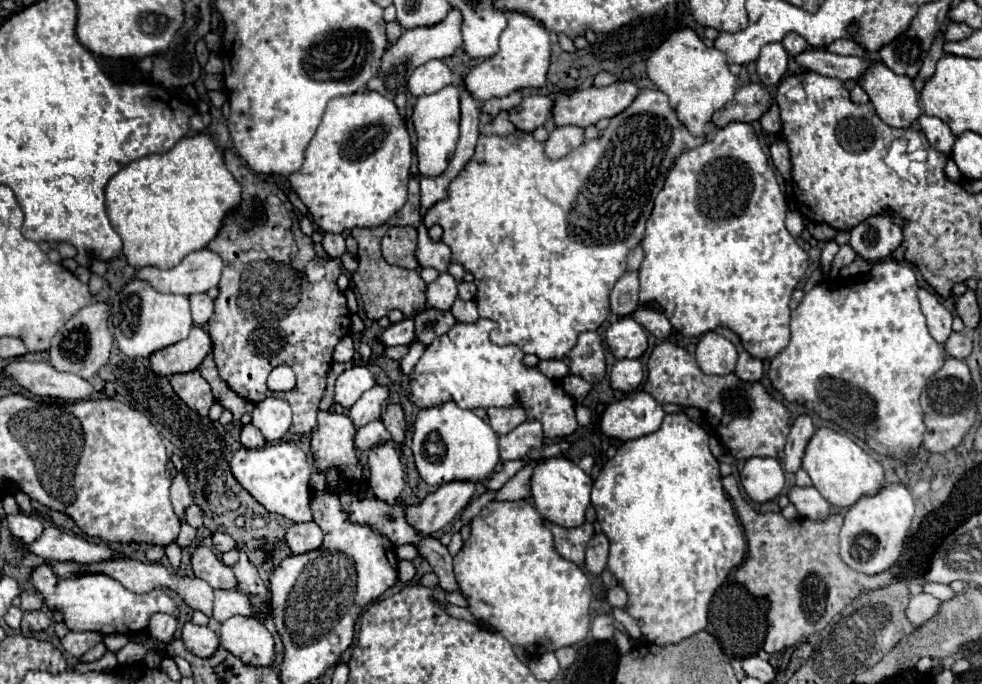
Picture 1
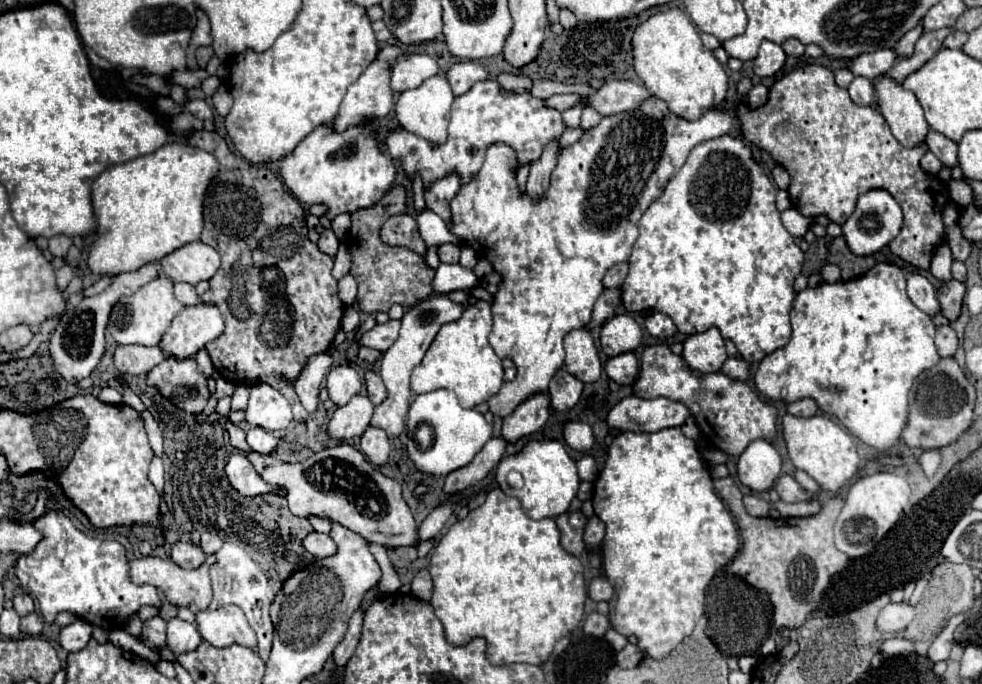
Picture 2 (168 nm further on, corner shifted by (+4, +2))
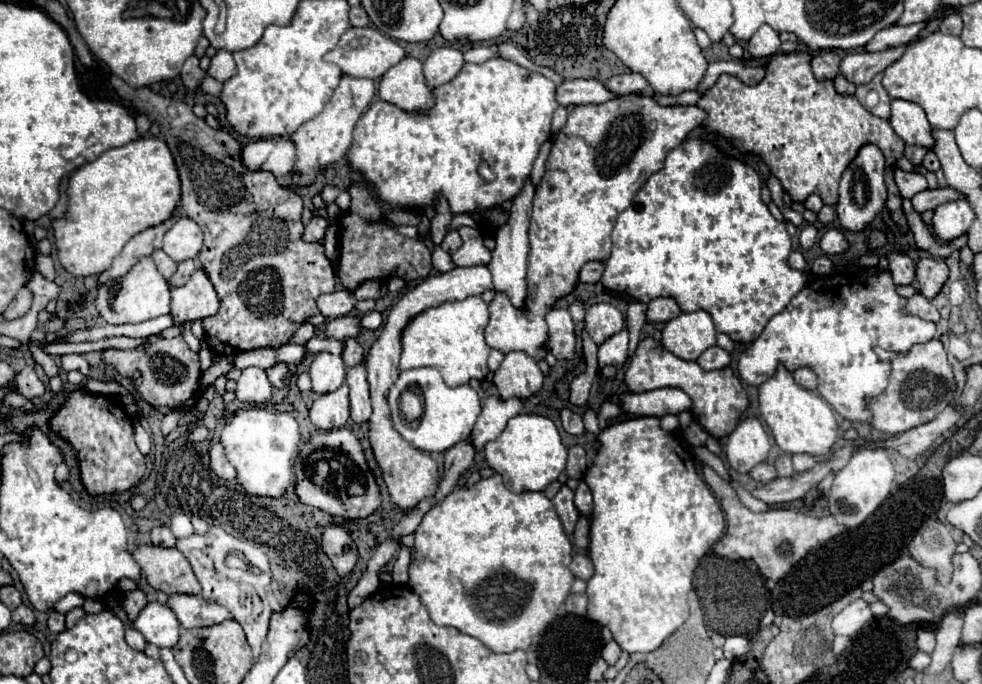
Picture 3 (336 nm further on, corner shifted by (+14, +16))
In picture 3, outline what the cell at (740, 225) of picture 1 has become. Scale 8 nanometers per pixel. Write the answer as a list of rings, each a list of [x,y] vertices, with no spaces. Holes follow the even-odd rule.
[[[686,140],[682,142],[678,148],[674,148],[672,152],[668,152],[666,160],[664,160],[664,168],[654,172],[646,184],[638,190],[638,194],[634,196],[630,208],[626,208],[620,216],[618,216],[618,222],[612,230],[612,254],[610,258],[604,262],[604,274],[602,274],[602,284],[612,290],[612,292],[618,292],[618,294],[626,294],[638,302],[650,302],[654,298],[660,298],[660,296],[670,296],[674,298],[682,312],[696,312],[696,310],[704,310],[712,316],[712,322],[716,326],[716,332],[724,332],[728,334],[734,342],[754,342],[760,332],[764,330],[764,326],[768,324],[768,320],[782,312],[790,300],[808,284],[810,280],[810,274],[806,272],[800,272],[800,270],[792,270],[788,266],[788,254],[790,254],[790,236],[786,232],[786,226],[784,222],[776,220],[770,210],[766,208],[766,204],[760,200],[760,176],[754,172],[754,168],[742,164],[740,160],[734,160],[734,158],[728,158],[724,156],[718,148],[714,148],[712,144],[708,144],[706,140]]]

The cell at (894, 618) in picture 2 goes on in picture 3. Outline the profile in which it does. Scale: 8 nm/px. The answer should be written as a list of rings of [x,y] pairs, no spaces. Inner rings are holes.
[[[854,600],[852,604],[848,604],[842,612],[838,612],[832,620],[832,630],[834,634],[844,634],[844,636],[854,636],[858,634],[870,620],[874,618],[874,614],[868,608],[868,602],[864,600]]]

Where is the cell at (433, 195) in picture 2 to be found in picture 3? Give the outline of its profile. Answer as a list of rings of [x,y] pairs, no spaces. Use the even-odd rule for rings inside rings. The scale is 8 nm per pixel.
[[[438,198],[434,208],[436,208],[436,216],[432,218],[432,242],[434,244],[442,244],[444,236],[448,232],[448,226],[452,222],[452,212],[450,212],[450,208],[448,208],[444,198]]]

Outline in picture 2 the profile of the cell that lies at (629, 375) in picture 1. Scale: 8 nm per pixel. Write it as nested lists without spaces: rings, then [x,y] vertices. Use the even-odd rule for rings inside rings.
[[[626,352],[626,354],[610,358],[606,362],[604,370],[610,376],[610,380],[630,386],[630,384],[634,384],[636,376],[638,376],[638,360],[636,360],[636,356],[632,352]]]

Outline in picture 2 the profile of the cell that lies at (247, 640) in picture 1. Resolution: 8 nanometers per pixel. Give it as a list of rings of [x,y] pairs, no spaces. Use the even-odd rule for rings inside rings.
[[[222,606],[218,610],[196,612],[198,630],[206,642],[216,648],[226,648],[240,644],[246,648],[256,648],[258,640],[252,626],[246,622],[246,616],[238,606]]]

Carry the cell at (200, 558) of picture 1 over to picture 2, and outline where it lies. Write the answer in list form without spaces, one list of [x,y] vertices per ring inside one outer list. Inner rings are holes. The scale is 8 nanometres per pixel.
[[[176,542],[172,546],[172,560],[186,570],[194,570],[194,568],[202,566],[204,556],[206,554],[200,546],[194,546],[194,544],[188,544],[188,542]]]

